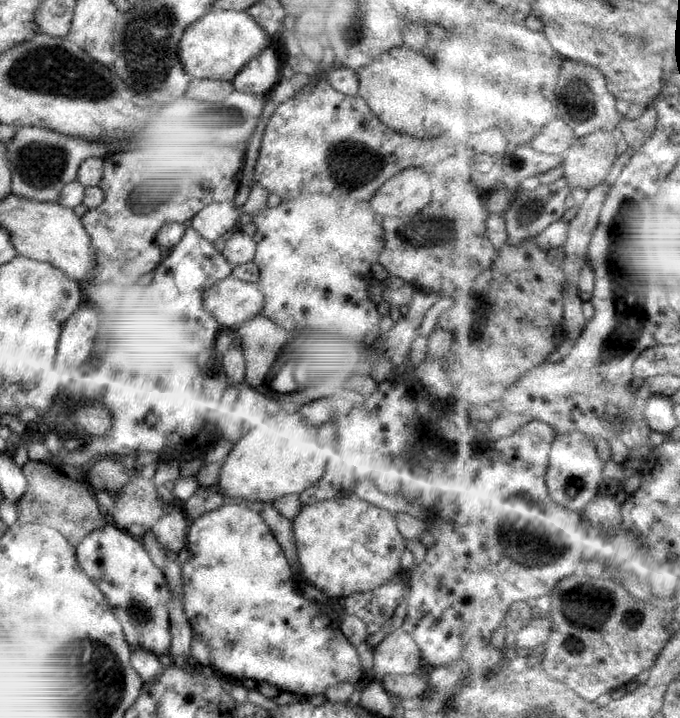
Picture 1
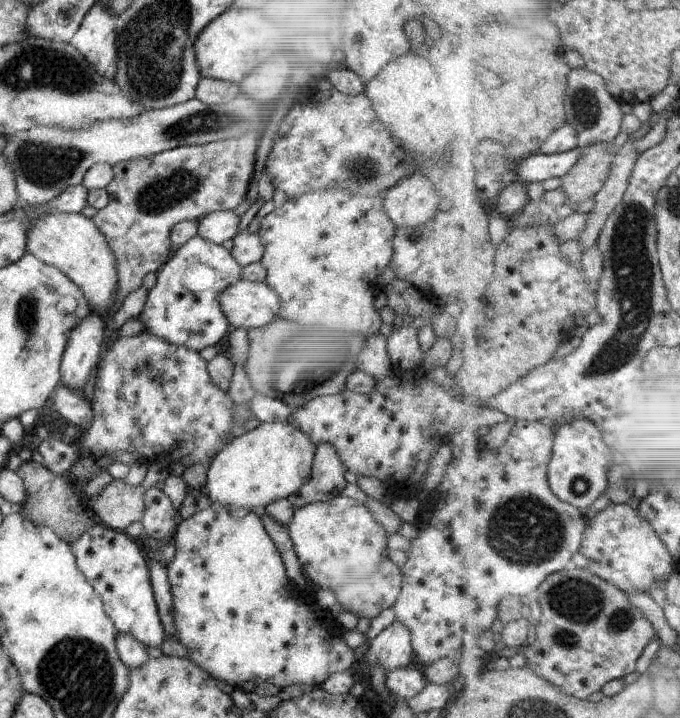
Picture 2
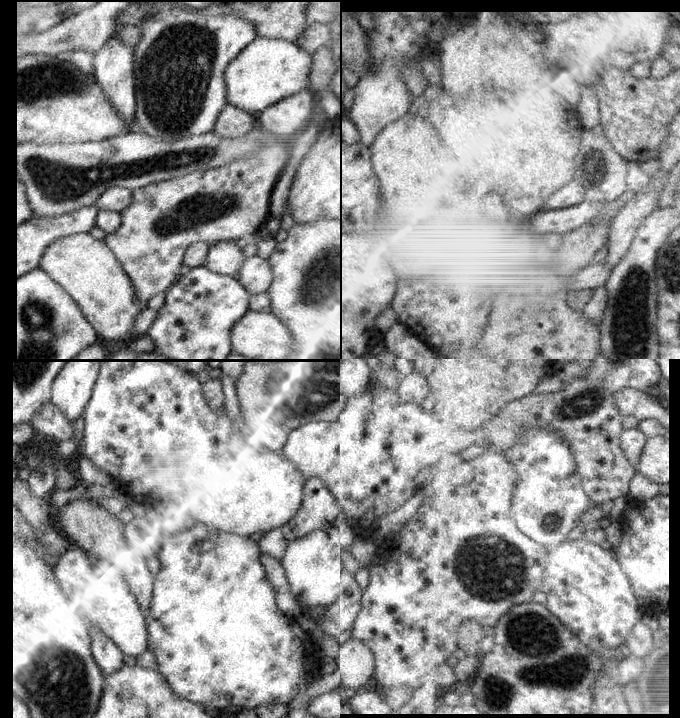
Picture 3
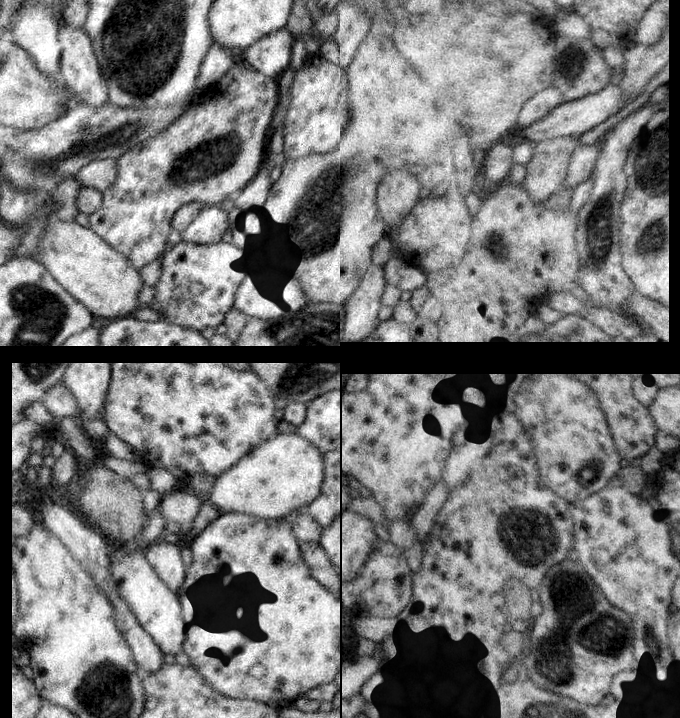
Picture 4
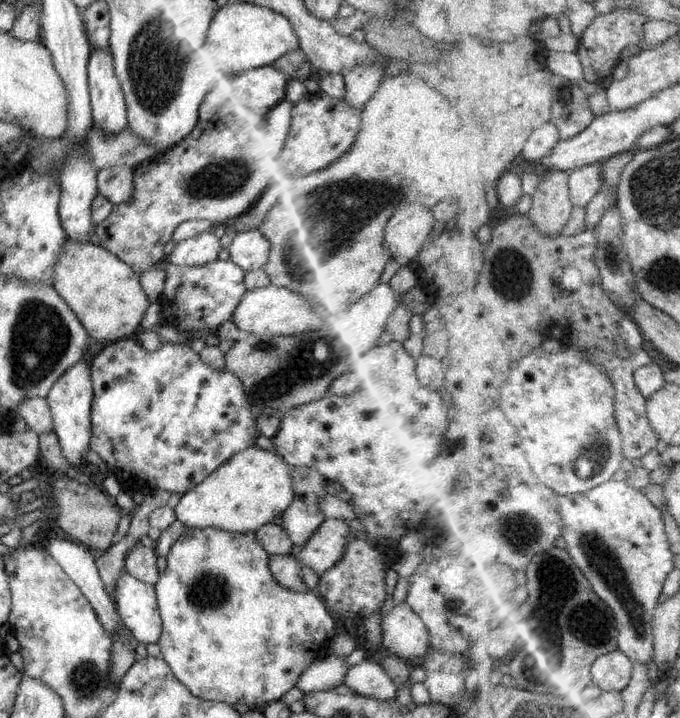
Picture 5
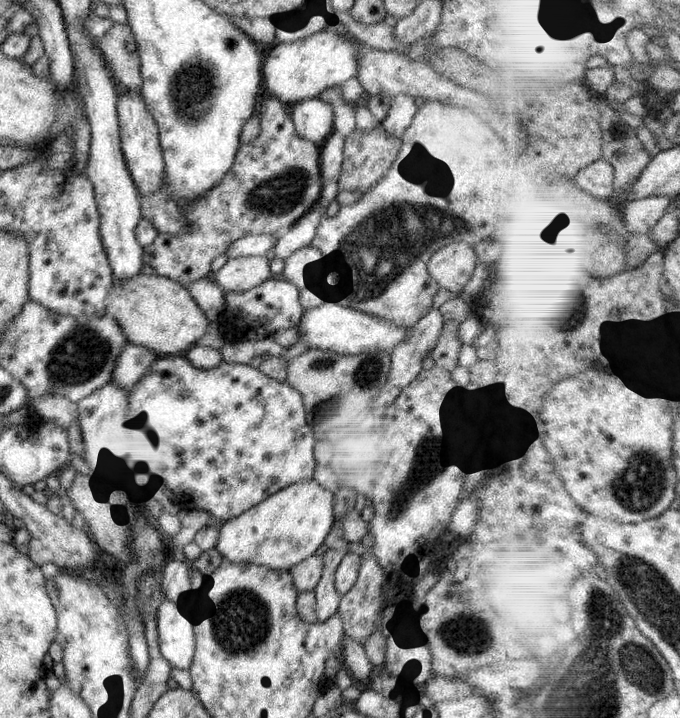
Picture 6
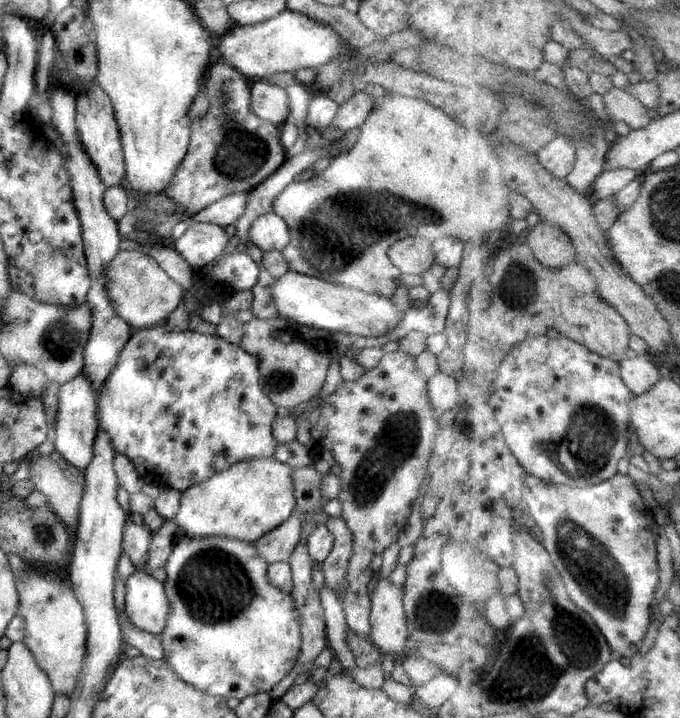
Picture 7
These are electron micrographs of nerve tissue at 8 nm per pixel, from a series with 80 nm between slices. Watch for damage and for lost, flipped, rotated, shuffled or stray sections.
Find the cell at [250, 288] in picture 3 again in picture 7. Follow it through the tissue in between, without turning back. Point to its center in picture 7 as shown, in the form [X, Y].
[269, 232]

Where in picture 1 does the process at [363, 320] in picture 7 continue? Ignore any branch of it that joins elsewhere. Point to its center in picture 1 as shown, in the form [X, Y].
[232, 303]

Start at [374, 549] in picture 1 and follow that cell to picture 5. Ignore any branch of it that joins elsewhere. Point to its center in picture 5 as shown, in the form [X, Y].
[320, 553]

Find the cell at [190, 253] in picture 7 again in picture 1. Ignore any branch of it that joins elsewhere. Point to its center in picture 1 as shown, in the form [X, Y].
[213, 221]

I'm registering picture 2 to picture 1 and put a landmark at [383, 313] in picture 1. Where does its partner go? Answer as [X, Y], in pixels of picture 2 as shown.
[389, 315]

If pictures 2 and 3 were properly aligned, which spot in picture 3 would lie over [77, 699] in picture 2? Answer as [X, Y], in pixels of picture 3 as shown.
[57, 707]

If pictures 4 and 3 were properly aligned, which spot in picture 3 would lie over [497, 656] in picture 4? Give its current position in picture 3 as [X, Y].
[436, 682]

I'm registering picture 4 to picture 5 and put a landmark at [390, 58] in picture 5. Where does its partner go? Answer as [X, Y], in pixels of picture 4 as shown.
[365, 27]

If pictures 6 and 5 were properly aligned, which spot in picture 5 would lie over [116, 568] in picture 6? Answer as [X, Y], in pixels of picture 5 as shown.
[82, 552]

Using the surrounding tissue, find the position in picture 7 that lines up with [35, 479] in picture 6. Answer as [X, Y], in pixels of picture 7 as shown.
[8, 462]

